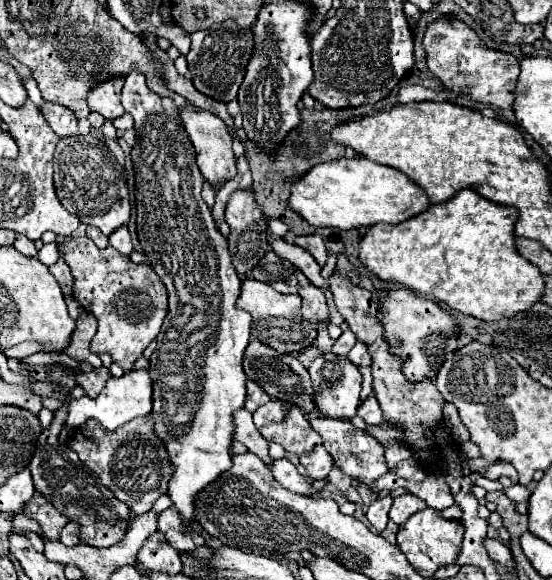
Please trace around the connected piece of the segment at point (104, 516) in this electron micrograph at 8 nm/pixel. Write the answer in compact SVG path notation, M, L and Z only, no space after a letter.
M66 395L66 405L56 411L56 417L50 425L50 429L42 431L40 435L40 447L36 447L36 453L30 461L30 471L34 479L34 487L40 495L44 495L56 511L64 511L68 515L68 521L78 523L80 531L78 537L82 543L92 545L92 547L110 547L118 543L124 537L124 531L128 529L128 517L130 511L124 503L114 499L110 491L100 483L98 475L92 475L84 463L80 463L78 455L74 451L68 451L66 447L60 445L58 433L62 425L66 423L66 409L68 409L70 395Z

